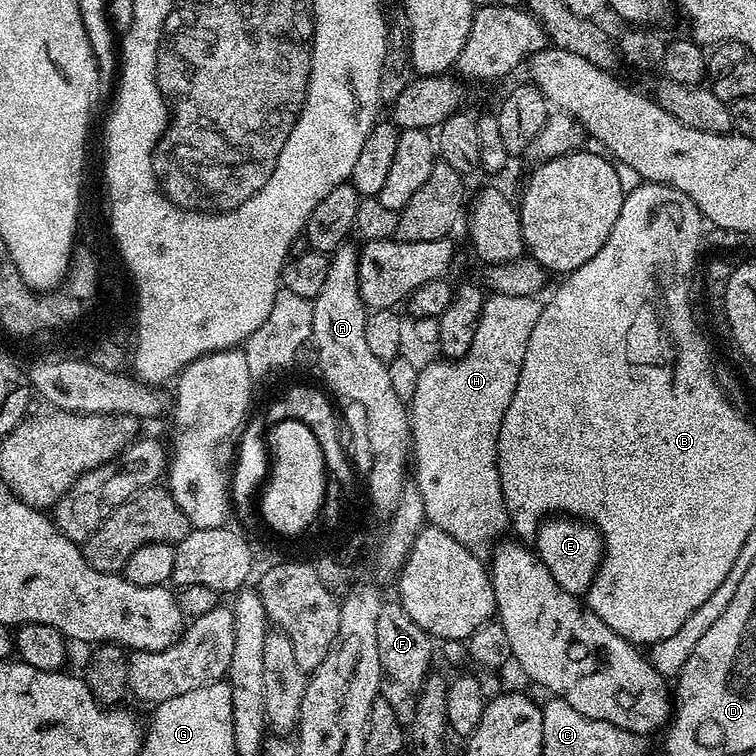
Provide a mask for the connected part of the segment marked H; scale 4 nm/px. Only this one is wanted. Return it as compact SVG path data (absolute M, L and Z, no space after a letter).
M489 295L470 350L461 360L425 367L410 401L414 482L424 502L424 519L473 550L499 541L510 524L500 485L496 443L541 307L535 296Z

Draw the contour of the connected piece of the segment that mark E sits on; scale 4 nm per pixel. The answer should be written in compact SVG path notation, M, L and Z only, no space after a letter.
M554 516L543 521L534 537L534 550L548 573L568 593L587 593L604 557L603 536L591 524L569 516Z

